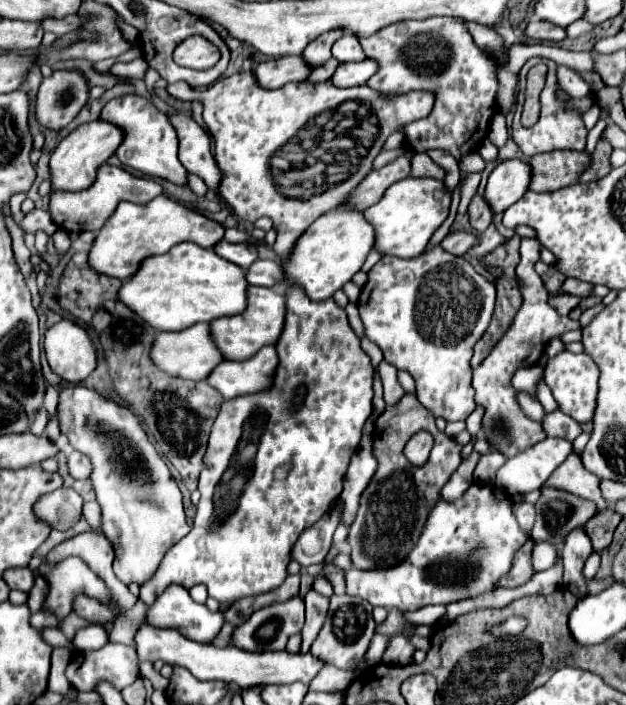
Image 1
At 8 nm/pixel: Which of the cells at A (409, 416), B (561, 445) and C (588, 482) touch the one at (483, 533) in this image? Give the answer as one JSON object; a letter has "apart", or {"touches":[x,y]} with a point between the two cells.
{"A":{"touches":[408,550]},"B":{"touches":[503,490]},"C":"apart"}

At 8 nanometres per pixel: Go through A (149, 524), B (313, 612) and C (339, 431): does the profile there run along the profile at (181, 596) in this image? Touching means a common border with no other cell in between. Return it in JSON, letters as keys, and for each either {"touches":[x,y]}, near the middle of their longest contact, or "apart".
{"A":"apart","B":"apart","C":{"touches":[167,587]}}

